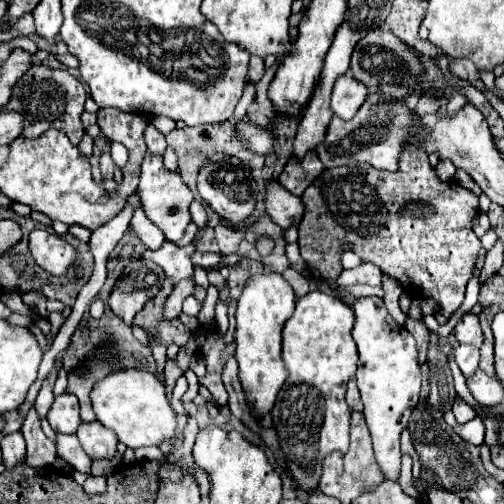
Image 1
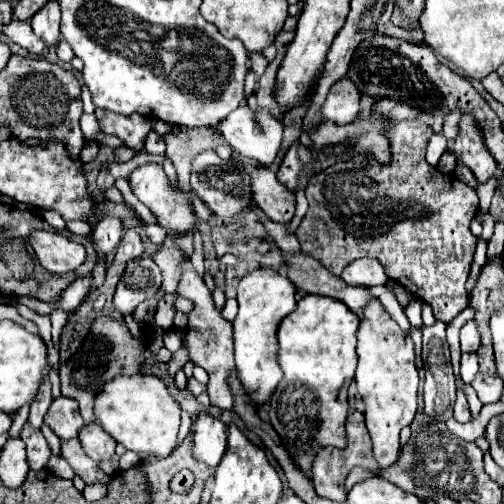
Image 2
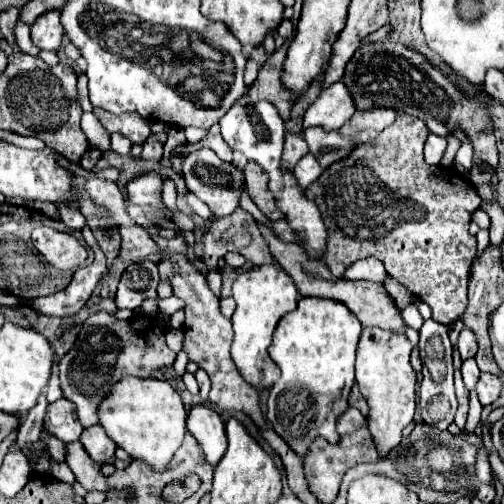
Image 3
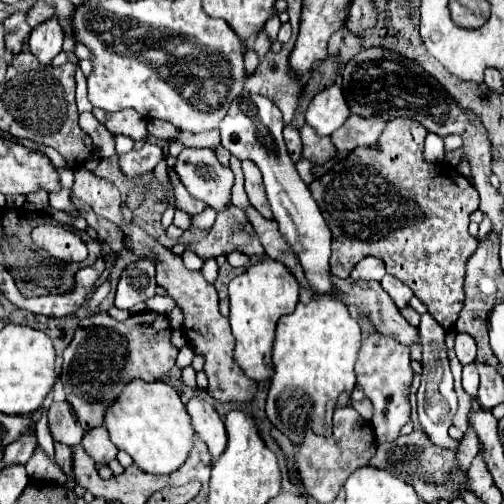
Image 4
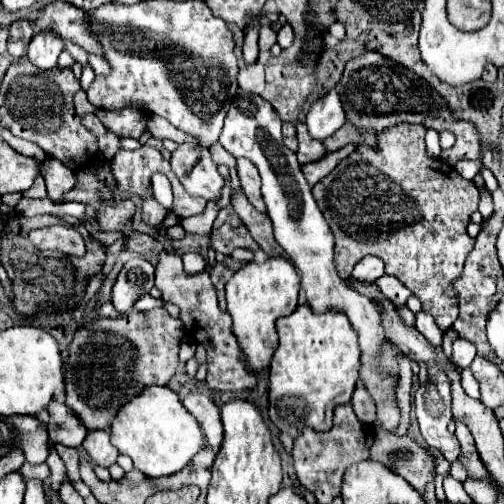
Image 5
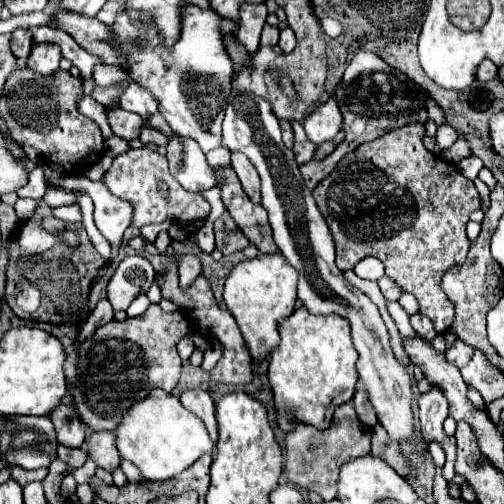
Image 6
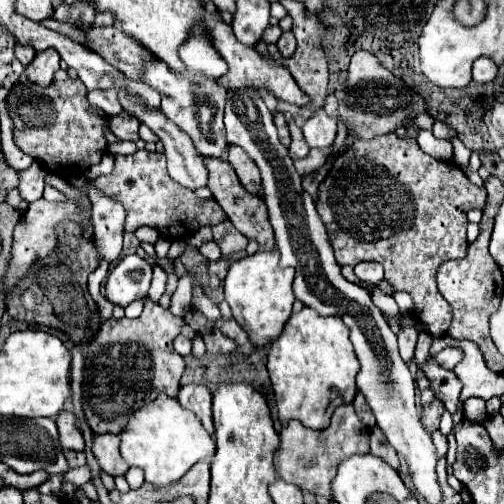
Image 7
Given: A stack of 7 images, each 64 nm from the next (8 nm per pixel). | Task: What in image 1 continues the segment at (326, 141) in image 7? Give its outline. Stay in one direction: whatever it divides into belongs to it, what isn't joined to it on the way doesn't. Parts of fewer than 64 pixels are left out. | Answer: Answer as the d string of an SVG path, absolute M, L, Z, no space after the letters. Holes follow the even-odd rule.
M340 76L334 84L330 108L334 116L340 116L342 120L352 120L354 114L360 110L360 106L366 100L366 86L356 82L352 76Z

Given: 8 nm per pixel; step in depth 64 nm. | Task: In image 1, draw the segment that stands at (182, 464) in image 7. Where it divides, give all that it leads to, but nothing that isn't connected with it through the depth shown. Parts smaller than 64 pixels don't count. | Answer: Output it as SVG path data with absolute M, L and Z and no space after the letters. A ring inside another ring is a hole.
M130 368L124 372L114 372L94 384L90 398L98 422L114 430L118 440L132 450L144 446L160 446L164 442L172 442L176 436L176 412L172 410L172 404L166 398L164 384L150 372Z

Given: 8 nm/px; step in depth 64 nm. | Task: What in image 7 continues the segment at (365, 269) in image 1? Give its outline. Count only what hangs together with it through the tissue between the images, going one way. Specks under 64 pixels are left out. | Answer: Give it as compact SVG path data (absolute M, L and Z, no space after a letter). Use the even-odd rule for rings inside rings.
M360 262L358 266L354 266L354 274L358 280L370 282L370 284L380 284L384 280L382 266L376 262Z

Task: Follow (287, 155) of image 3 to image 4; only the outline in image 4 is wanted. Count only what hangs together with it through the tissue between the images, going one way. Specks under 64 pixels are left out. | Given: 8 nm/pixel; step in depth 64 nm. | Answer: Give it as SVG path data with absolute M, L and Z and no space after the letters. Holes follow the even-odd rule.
M290 124L284 126L284 142L286 142L286 148L290 152L290 156L298 162L300 160L300 152L302 152L302 142L300 142L300 136L298 136L298 130Z

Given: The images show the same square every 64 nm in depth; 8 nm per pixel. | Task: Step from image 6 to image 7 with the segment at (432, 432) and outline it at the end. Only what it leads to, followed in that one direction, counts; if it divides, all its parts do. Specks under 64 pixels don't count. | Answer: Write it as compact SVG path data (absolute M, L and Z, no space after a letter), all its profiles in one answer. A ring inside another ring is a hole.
M434 400L430 406L424 406L424 410L422 410L422 424L424 424L424 428L428 432L438 428L442 412L444 412L444 404L440 400Z

